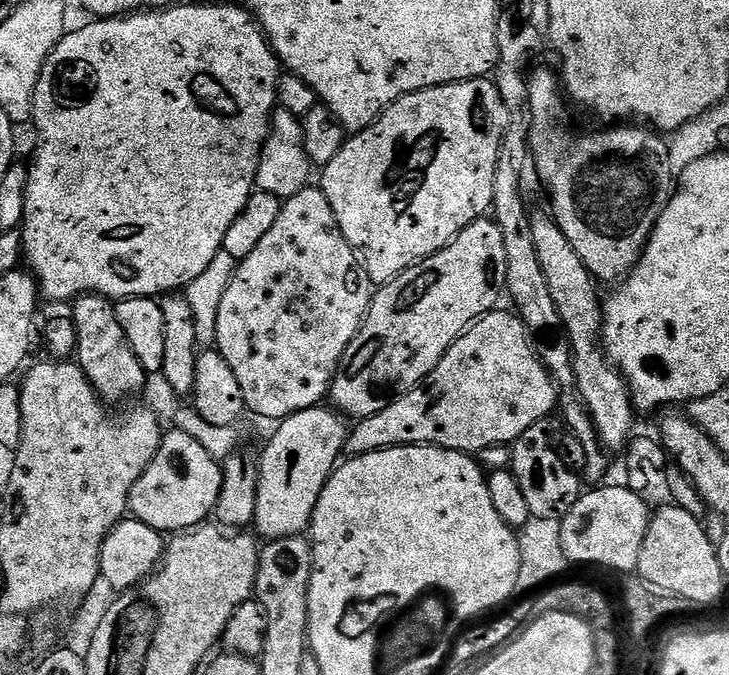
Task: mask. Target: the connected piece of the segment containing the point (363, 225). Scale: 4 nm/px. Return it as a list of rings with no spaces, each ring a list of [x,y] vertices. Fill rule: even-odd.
[[[481,78],[464,80],[461,84],[443,84],[437,88],[411,92],[409,96],[395,100],[375,124],[349,135],[344,141],[342,150],[338,150],[337,156],[323,165],[321,172],[324,173],[321,174],[320,180],[318,176],[318,186],[326,194],[326,202],[330,202],[330,210],[334,210],[334,218],[342,234],[350,242],[350,246],[356,249],[360,263],[364,265],[373,285],[389,284],[391,280],[398,278],[398,274],[402,274],[407,268],[412,268],[419,260],[433,256],[435,252],[446,247],[457,234],[466,230],[466,226],[489,215],[494,198],[494,170],[498,170],[498,154],[502,150],[509,119],[510,113],[506,102],[502,102],[502,94],[498,94],[496,85],[491,79]]]

